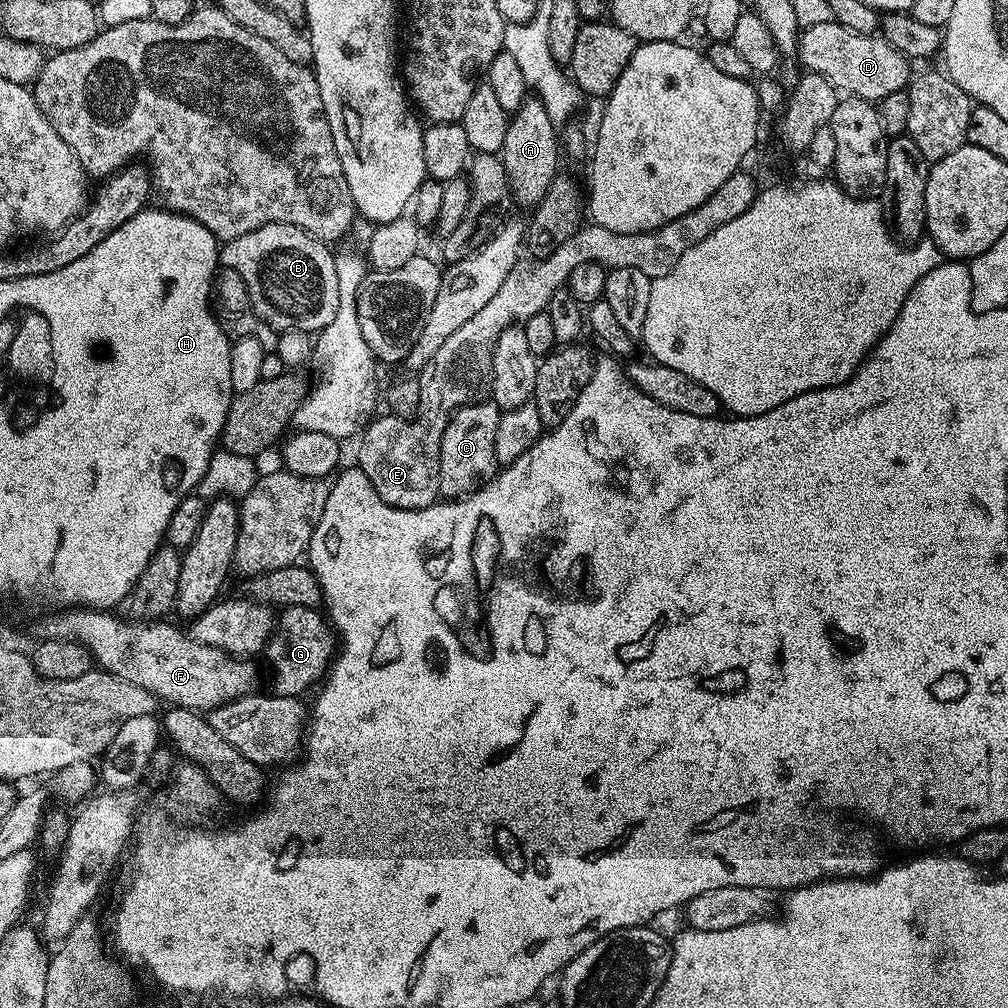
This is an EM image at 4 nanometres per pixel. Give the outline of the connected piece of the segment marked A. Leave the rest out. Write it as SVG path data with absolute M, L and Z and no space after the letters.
M529 98L518 106L516 113L508 121L506 142L502 142L502 150L498 154L504 164L506 178L513 201L517 200L525 210L531 210L550 190L550 182L558 175L556 167L562 157L562 140L558 135L558 126L546 114L546 106L535 98Z

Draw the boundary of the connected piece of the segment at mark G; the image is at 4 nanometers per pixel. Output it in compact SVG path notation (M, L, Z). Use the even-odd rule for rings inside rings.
M306 606L285 607L275 621L272 637L266 645L268 668L272 671L271 691L277 696L303 697L303 692L311 684L319 685L327 676L337 648L337 637L327 619L317 609Z

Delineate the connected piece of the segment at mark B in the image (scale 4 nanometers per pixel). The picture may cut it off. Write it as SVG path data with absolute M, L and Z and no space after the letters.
M267 224L250 234L242 234L242 238L227 241L220 250L220 264L235 270L246 282L246 290L250 294L252 309L270 327L277 332L302 330L309 334L318 334L334 318L338 310L338 270L336 258L325 241L316 240L306 230L289 224Z

